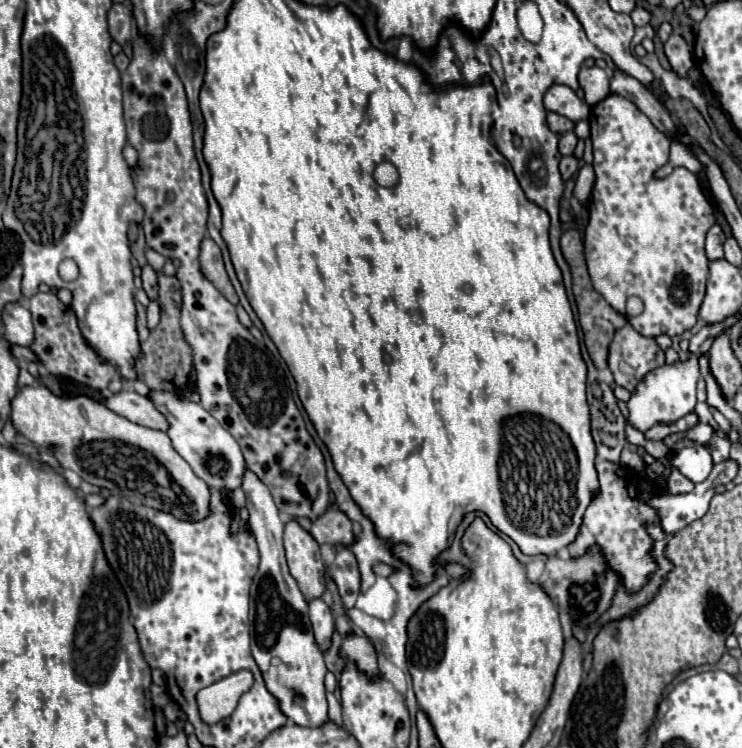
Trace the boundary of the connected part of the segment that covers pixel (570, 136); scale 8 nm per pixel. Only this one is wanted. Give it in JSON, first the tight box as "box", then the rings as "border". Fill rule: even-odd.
{"box":[560,132,578,156],"border":[[[566,132],[566,134],[562,134],[560,136],[560,152],[564,154],[564,156],[568,156],[568,154],[572,154],[574,152],[574,148],[576,148],[576,142],[578,142],[578,138],[576,138],[576,134],[574,132]]]}

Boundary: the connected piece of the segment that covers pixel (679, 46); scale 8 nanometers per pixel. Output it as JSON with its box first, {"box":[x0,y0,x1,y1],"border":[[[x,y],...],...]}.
{"box":[664,34,694,76],"border":[[[670,34],[670,38],[664,42],[664,52],[678,76],[686,76],[686,72],[694,66],[692,46],[680,34]]]}

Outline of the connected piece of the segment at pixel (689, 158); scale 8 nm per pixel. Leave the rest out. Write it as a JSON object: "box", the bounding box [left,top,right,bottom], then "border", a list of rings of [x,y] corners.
{"box":[654,138,700,178],"border":[[[672,138],[670,140],[669,162],[660,168],[658,172],[655,172],[654,176],[655,178],[664,178],[678,166],[686,166],[694,174],[700,172],[700,162],[688,152],[688,148],[678,138]]]}

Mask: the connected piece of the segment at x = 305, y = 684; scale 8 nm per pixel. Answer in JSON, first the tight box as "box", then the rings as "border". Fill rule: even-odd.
{"box":[242,472,330,728],"border":[[[252,472],[244,474],[242,490],[246,494],[246,506],[250,512],[250,528],[256,536],[260,548],[260,568],[254,576],[250,588],[250,636],[252,636],[252,654],[260,672],[264,676],[266,688],[278,698],[280,710],[288,720],[298,726],[318,728],[330,722],[328,700],[324,690],[326,664],[322,652],[316,648],[312,624],[308,618],[308,602],[296,586],[296,580],[290,576],[286,566],[286,556],[282,548],[284,520],[272,504],[272,496]]]}

